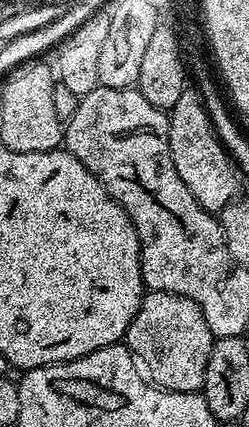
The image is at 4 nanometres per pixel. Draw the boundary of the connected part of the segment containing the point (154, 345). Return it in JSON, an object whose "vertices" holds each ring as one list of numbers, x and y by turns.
{"vertices":[[148,291,134,321,130,321,126,346,142,364,147,378,164,391,195,391,204,386,206,361,214,336,202,309,181,295,165,291]]}

